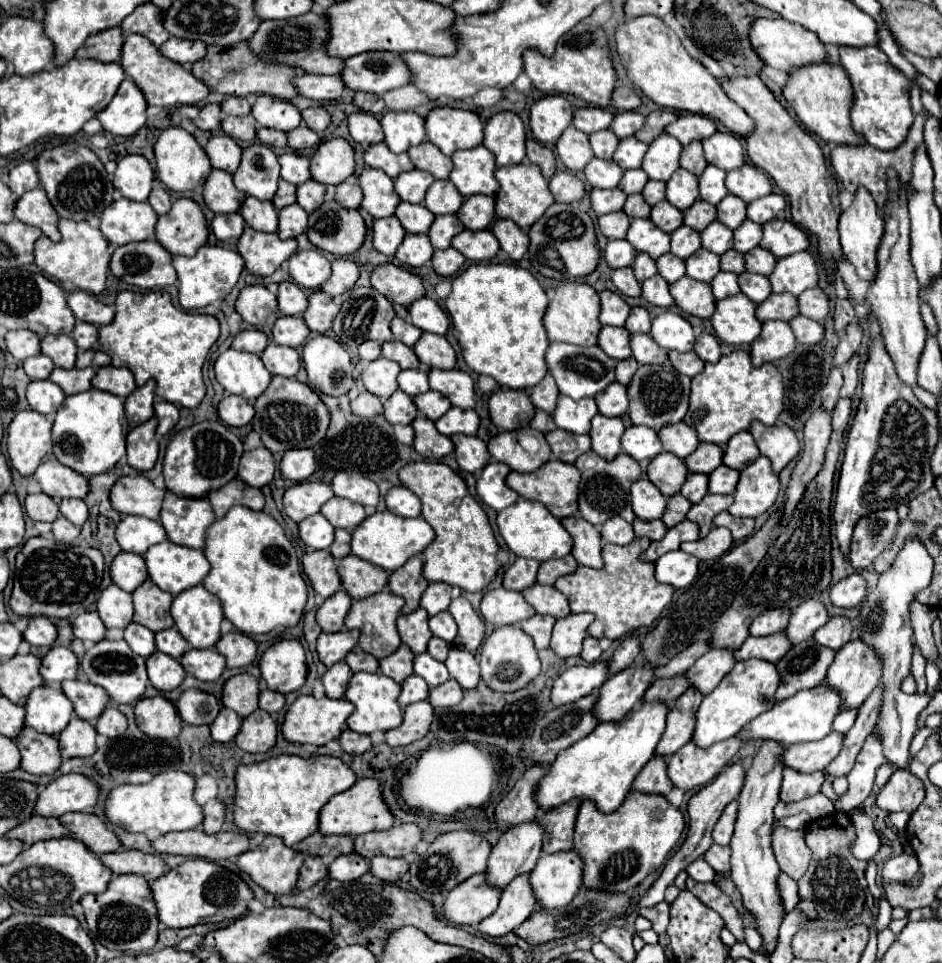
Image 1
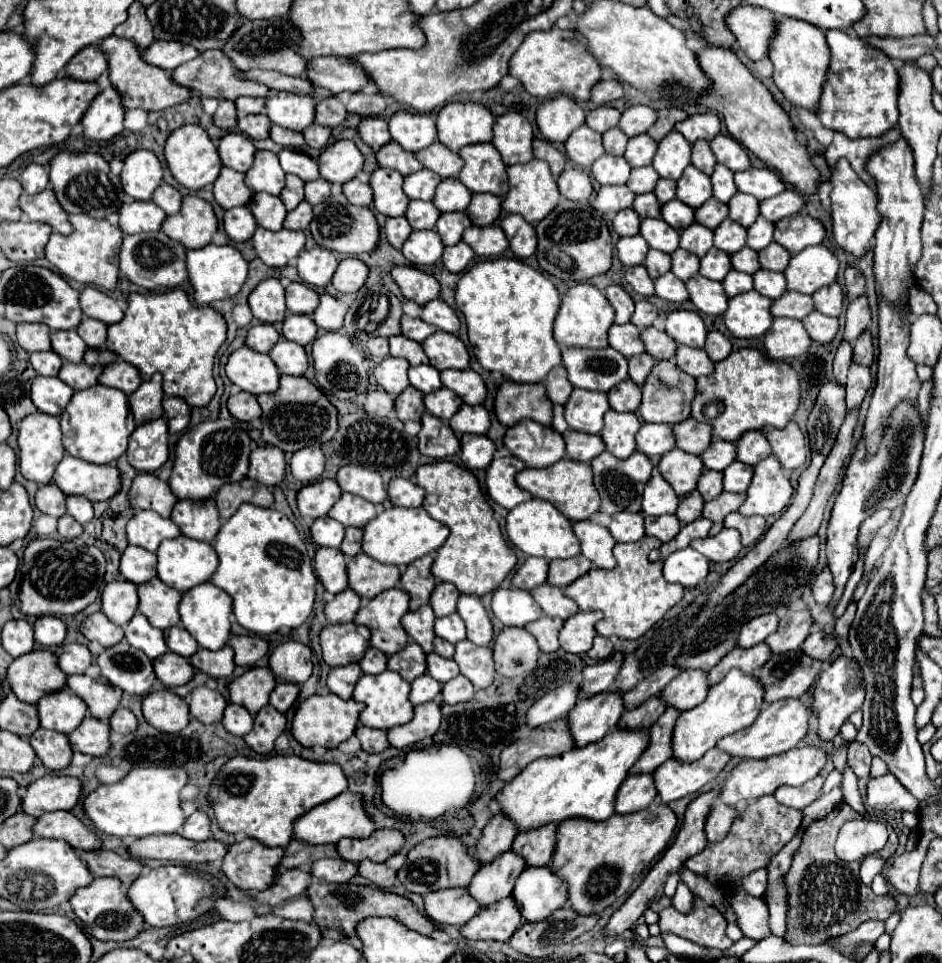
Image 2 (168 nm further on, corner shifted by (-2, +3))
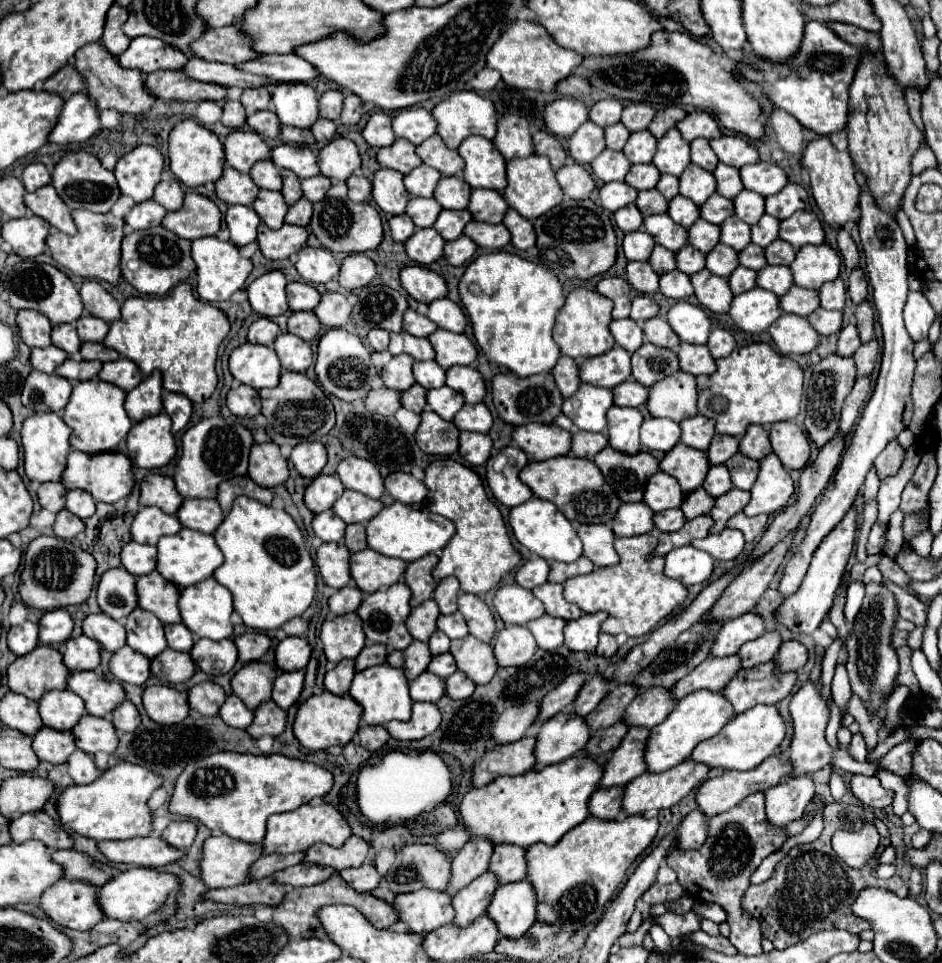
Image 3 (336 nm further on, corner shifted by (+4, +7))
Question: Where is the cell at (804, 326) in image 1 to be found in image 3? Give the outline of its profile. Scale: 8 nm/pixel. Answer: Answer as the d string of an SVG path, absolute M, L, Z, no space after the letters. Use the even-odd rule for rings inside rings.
M818 308L816 312L812 312L808 316L808 322L812 324L812 328L820 336L828 336L828 334L834 334L842 328L842 312L832 312L832 310Z

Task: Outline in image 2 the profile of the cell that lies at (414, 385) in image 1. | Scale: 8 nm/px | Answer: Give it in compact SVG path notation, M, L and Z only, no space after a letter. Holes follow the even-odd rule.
M430 364L412 366L412 368L408 370L408 378L410 378L410 384L412 384L414 388L418 388L420 392L424 392L424 394L442 388L440 372L438 372L434 366L430 366Z

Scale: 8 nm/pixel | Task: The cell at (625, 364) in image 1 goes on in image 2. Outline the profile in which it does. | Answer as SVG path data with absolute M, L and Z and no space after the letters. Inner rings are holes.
M640 354L640 356L632 356L630 358L630 378L636 384L644 384L644 380L648 378L648 374L652 372L652 366L656 364L656 360L650 354Z

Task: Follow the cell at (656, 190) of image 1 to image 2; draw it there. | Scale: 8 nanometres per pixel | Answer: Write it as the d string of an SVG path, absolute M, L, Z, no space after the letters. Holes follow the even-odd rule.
M660 178L658 184L656 184L656 190L654 190L656 198L660 200L660 204L666 204L670 200L676 198L676 182L674 180L664 180Z

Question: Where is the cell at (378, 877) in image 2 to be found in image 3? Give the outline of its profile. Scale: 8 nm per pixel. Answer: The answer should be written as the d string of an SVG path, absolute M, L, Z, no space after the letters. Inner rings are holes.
M364 864L358 868L344 868L340 876L348 882L348 886L352 886L358 892L372 892L380 884L380 878L382 878L378 870L374 868L374 864Z

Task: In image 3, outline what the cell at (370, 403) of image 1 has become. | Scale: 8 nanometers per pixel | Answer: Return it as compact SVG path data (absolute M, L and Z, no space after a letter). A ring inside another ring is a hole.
M372 388L368 396L364 398L364 404L370 412L382 414L382 416L392 416L400 408L400 392L390 390L390 388Z

